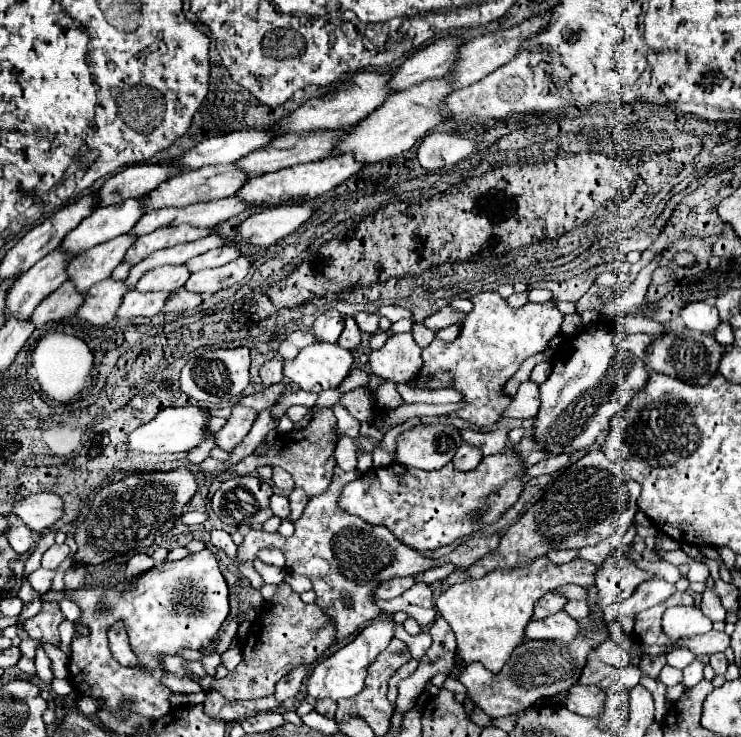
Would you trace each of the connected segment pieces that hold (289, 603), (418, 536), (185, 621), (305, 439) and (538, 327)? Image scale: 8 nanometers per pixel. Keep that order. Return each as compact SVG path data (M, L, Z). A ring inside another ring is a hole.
M280 582L274 598L266 600L258 620L242 648L242 662L222 680L212 682L212 690L220 692L228 700L252 700L274 694L276 682L292 668L314 662L334 642L332 622L314 604L304 604L300 594L286 582Z
M514 452L484 456L472 472L460 472L452 462L430 472L394 462L384 468L370 468L358 480L346 484L340 508L370 524L386 526L414 550L436 550L496 522L520 496L524 488L522 470L524 466Z
M204 548L198 554L188 554L182 560L176 562L166 562L160 566L154 566L150 572L142 574L136 578L132 592L118 592L118 588L122 584L118 584L116 588L98 588L98 584L92 584L88 578L88 572L84 566L72 566L66 572L66 598L74 600L80 608L82 608L82 618L78 624L84 624L90 628L88 636L74 636L72 640L72 654L70 654L70 662L68 662L68 670L70 670L70 682L74 686L74 692L78 696L94 696L94 698L102 698L104 700L104 708L118 712L120 704L126 704L126 700L130 698L132 704L128 704L128 714L138 714L144 716L148 720L158 720L162 716L168 714L170 710L170 690L160 684L160 678L164 674L164 668L160 666L160 658L164 654L176 654L182 648L192 648L192 650L200 650L206 648L212 638L218 634L222 622L226 620L230 606L228 606L228 584L224 580L224 576L220 574L216 556ZM98 604L106 604L112 606L112 614L98 614ZM116 622L124 622L128 640L130 640L130 648L138 658L136 666L122 666L110 652L108 648L108 628Z
M318 408L312 422L302 428L300 432L292 430L286 434L280 434L280 442L274 442L272 448L268 448L266 454L250 454L246 456L238 466L230 468L230 474L252 474L258 466L280 466L286 472L292 474L294 484L298 488L302 488L308 498L318 496L322 492L326 492L326 488L330 486L332 480L332 470L334 470L334 448L338 442L338 434L336 434L336 416L332 412L332 408Z
M488 290L470 298L474 304L472 312L466 314L462 330L454 342L444 342L434 338L428 348L422 350L424 368L416 380L418 388L426 388L426 380L436 372L454 372L454 388L464 394L466 408L454 412L452 416L470 420L480 428L490 428L502 416L510 398L502 392L504 384L516 374L520 364L542 352L548 342L560 334L564 314L556 304L528 302L522 308L510 308L498 292Z

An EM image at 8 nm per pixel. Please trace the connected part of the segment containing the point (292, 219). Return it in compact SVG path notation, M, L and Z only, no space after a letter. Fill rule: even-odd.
M310 202L268 206L246 218L240 224L238 234L240 238L246 238L258 248L268 248L280 238L292 234L300 224L304 224L312 216L312 212L314 206Z

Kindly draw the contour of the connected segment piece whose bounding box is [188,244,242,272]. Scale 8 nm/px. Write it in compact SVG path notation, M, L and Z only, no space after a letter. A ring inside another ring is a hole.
M222 246L222 248L216 248L216 250L210 250L206 254L200 254L200 256L194 256L188 266L192 272L198 272L198 270L204 270L204 268L216 268L216 266L222 266L222 264L228 264L232 260L236 260L238 256L242 256L242 250L238 246Z

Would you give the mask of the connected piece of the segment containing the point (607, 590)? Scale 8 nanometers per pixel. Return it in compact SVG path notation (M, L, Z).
M608 556L596 574L598 608L604 610L622 598L628 598L646 578L652 578L652 574L636 568L628 560L612 560Z

